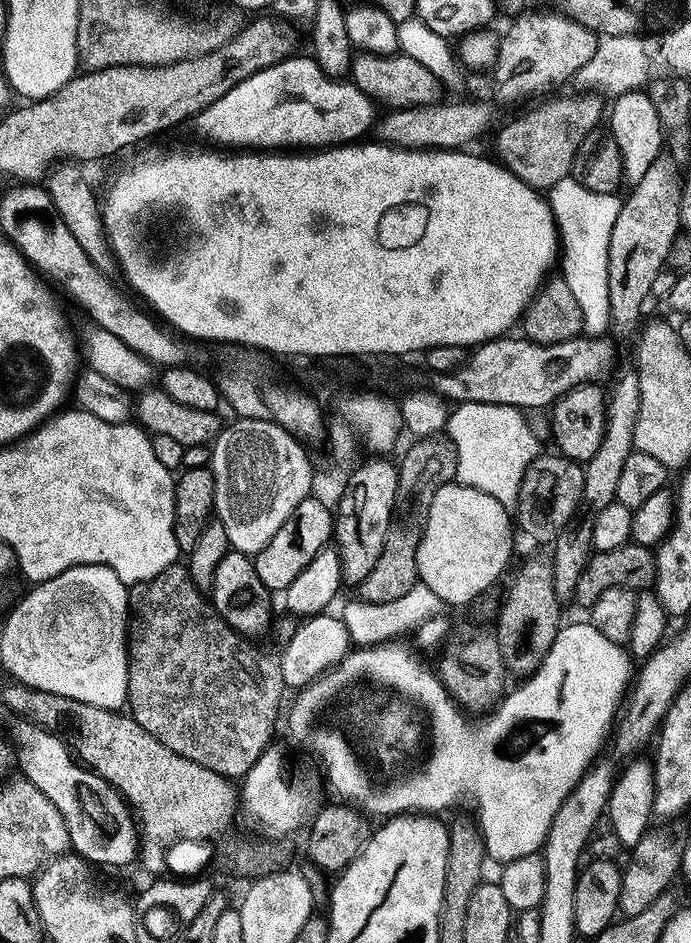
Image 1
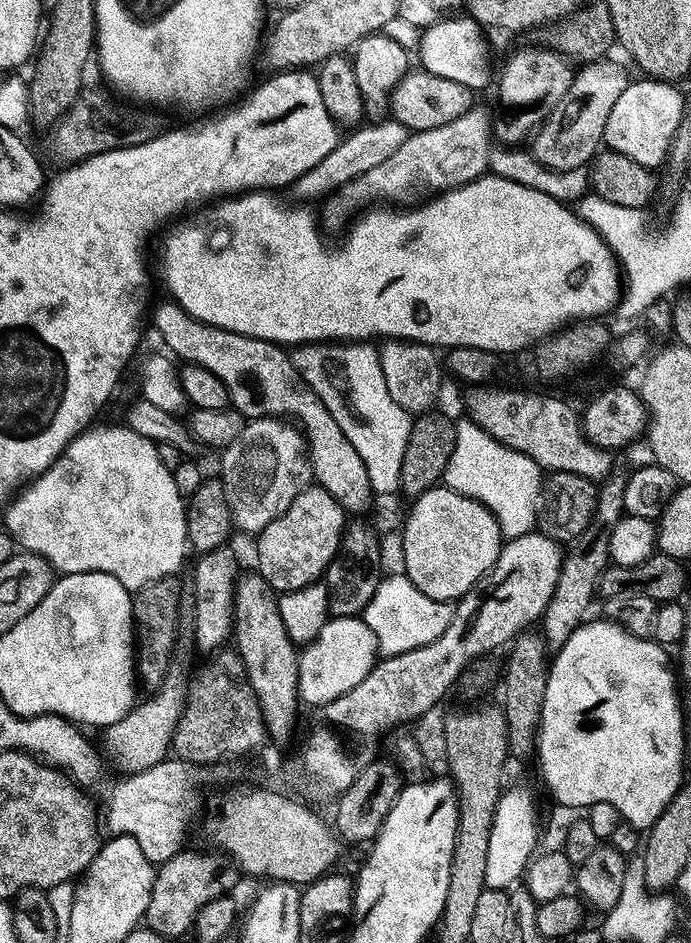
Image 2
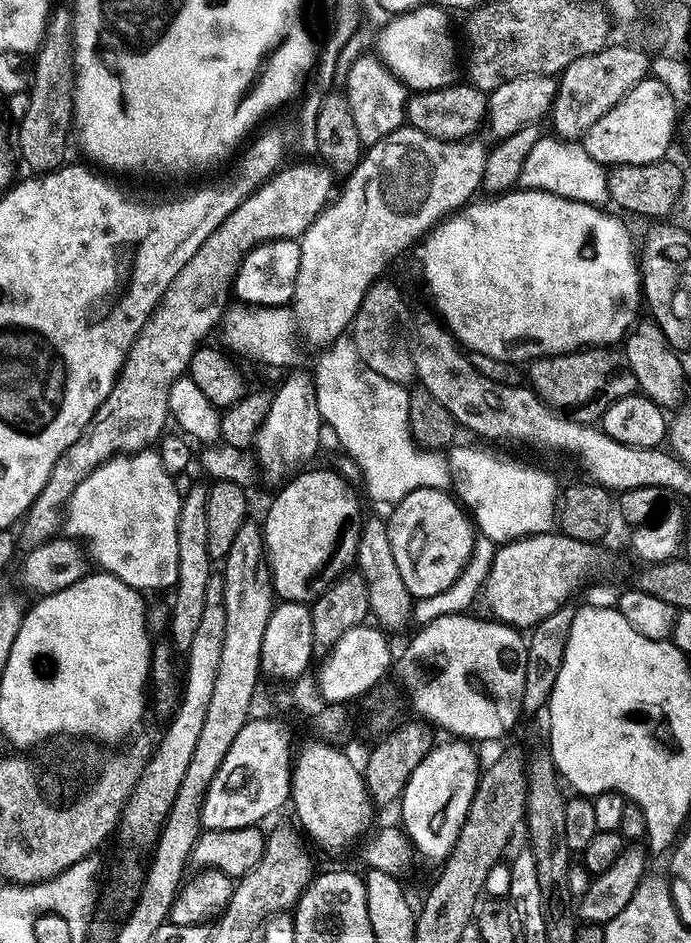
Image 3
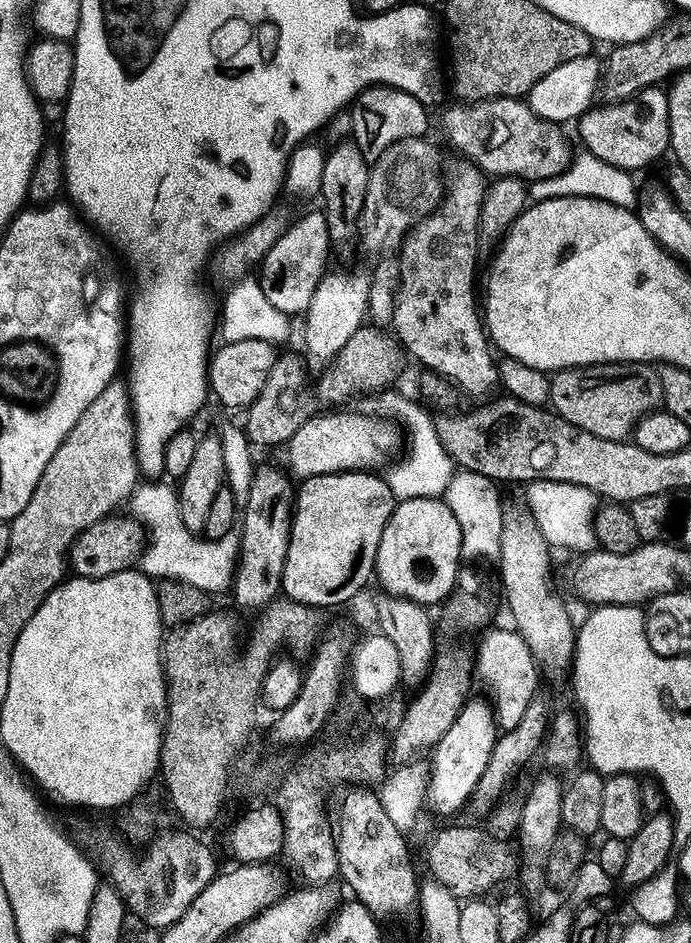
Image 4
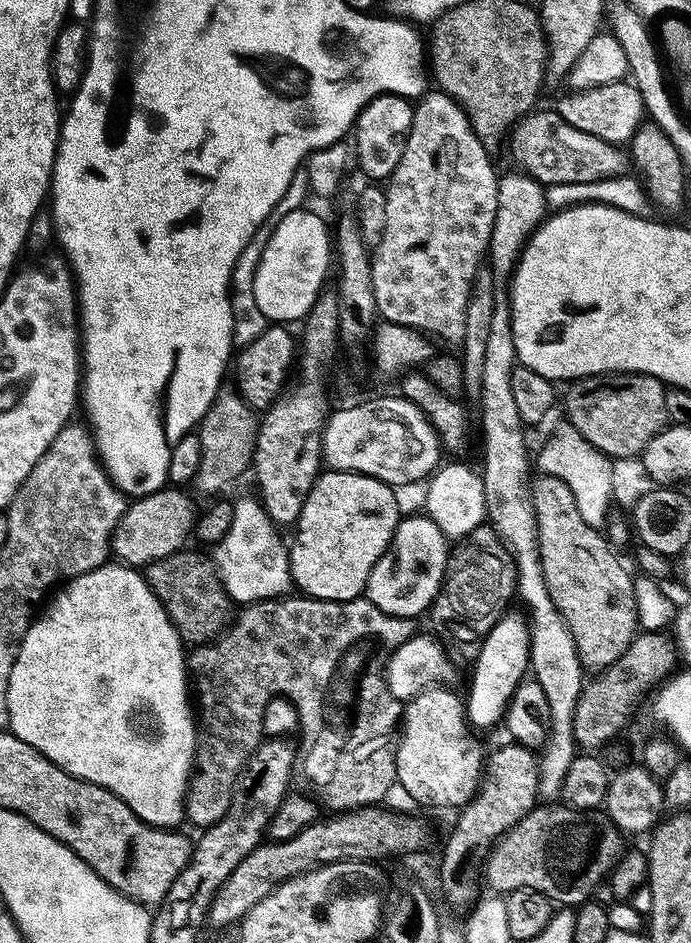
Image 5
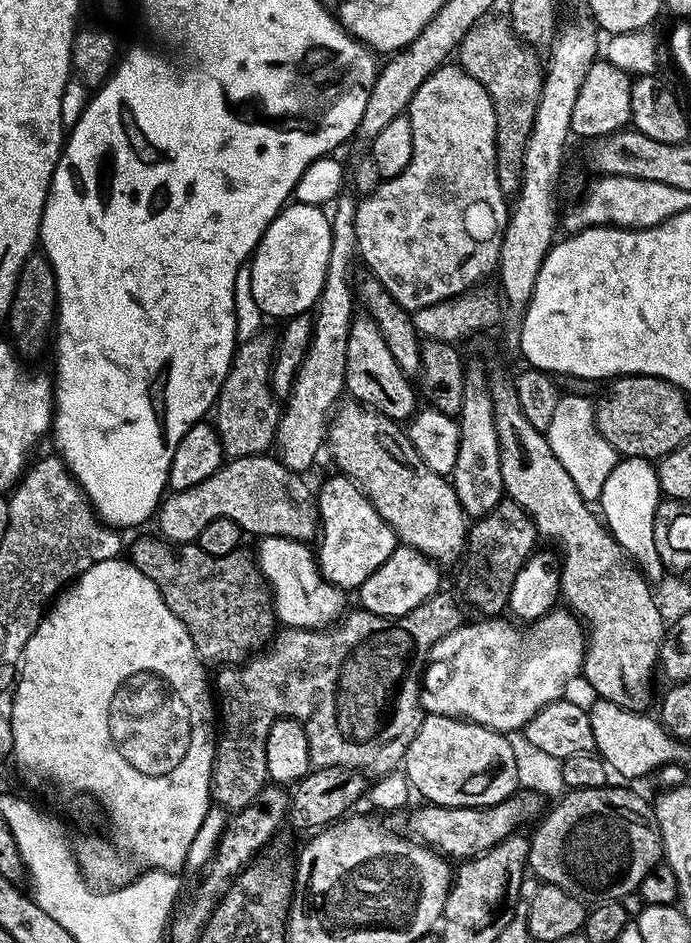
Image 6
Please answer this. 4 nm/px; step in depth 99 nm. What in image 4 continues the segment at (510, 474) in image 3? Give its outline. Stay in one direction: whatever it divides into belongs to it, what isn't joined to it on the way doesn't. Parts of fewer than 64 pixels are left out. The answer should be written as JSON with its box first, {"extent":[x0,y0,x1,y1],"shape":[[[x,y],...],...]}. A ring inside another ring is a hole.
{"extent":[527,480,600,553],"shape":[[[535,480],[527,485],[527,511],[536,520],[536,526],[549,546],[557,548],[577,548],[577,553],[591,552],[598,546],[595,529],[595,514],[600,498],[588,487],[574,483]]]}

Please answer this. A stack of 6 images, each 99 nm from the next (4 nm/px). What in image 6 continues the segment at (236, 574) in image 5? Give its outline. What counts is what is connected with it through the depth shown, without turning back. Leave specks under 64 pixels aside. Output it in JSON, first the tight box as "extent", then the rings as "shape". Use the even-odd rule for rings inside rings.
{"extent":[254,536,345,630],"shape":[[[266,536],[261,537],[257,544],[254,559],[261,577],[267,585],[270,584],[273,615],[279,623],[285,627],[320,630],[343,615],[345,591],[321,574],[315,553],[305,541],[286,536]]]}

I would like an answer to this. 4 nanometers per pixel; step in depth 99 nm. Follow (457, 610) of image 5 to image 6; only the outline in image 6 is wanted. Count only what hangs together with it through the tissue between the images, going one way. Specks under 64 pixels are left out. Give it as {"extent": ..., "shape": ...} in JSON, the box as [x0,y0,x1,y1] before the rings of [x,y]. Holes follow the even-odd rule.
{"extent":[456,502,537,617],"shape":[[[501,502],[488,515],[479,517],[468,529],[467,547],[462,557],[464,569],[456,580],[457,590],[464,595],[463,603],[473,604],[481,617],[499,617],[508,607],[518,570],[522,570],[528,557],[537,551],[536,543],[536,527],[522,506]]]}

